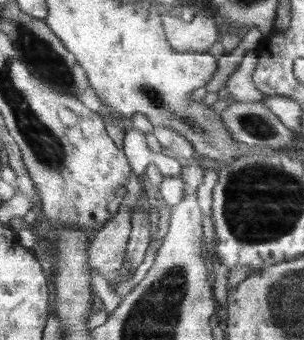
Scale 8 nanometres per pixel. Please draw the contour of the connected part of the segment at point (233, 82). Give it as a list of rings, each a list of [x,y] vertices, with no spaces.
[[[256,49],[250,50],[242,60],[240,67],[227,81],[227,91],[236,102],[260,102],[267,95],[254,83],[254,70],[257,68],[259,55]]]

